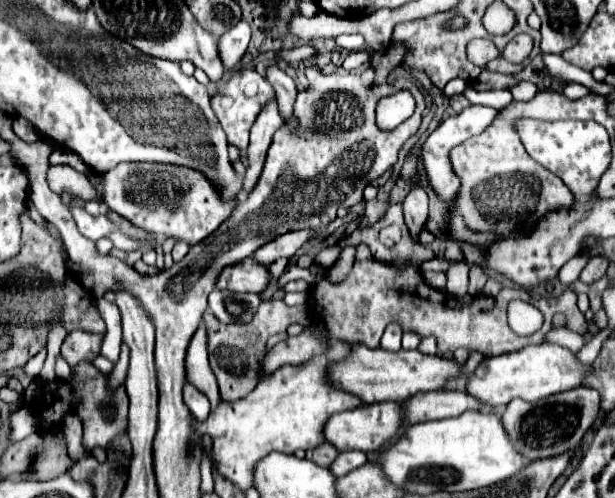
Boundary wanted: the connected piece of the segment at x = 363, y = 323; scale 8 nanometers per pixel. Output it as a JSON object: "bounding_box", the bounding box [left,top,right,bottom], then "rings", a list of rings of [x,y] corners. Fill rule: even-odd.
{"bounding_box":[310,245,586,357],"rings":[[[358,245],[356,247],[356,259],[354,259],[354,265],[350,269],[350,273],[346,275],[344,281],[340,283],[332,283],[328,279],[328,273],[316,281],[312,287],[310,287],[310,311],[326,325],[328,329],[328,335],[332,339],[344,339],[344,341],[360,341],[368,347],[378,347],[380,345],[380,337],[386,329],[388,323],[398,323],[402,327],[404,333],[416,333],[420,337],[434,337],[436,343],[438,343],[438,351],[442,355],[450,355],[454,353],[456,349],[464,347],[468,351],[478,351],[482,353],[484,357],[496,357],[496,355],[502,355],[502,353],[512,353],[512,351],[520,351],[522,347],[526,345],[536,345],[536,343],[542,343],[544,335],[552,329],[552,317],[556,313],[564,313],[566,319],[568,319],[568,329],[576,331],[576,333],[582,333],[586,331],[586,319],[584,315],[580,313],[578,305],[576,305],[576,297],[574,297],[574,291],[572,289],[564,289],[560,295],[552,295],[552,297],[544,297],[544,299],[534,299],[530,293],[526,293],[524,289],[502,289],[496,297],[474,297],[474,301],[470,305],[460,305],[458,299],[454,295],[446,295],[446,291],[438,291],[438,289],[432,289],[424,277],[422,277],[422,271],[414,265],[404,265],[404,267],[396,267],[396,265],[390,265],[390,263],[382,263],[382,261],[376,261],[370,253],[370,249],[366,245]],[[512,299],[522,299],[522,301],[528,301],[530,305],[534,305],[536,309],[542,311],[544,315],[544,325],[538,333],[530,335],[530,337],[518,337],[508,321],[506,321],[506,309],[508,309],[508,303]]]}

